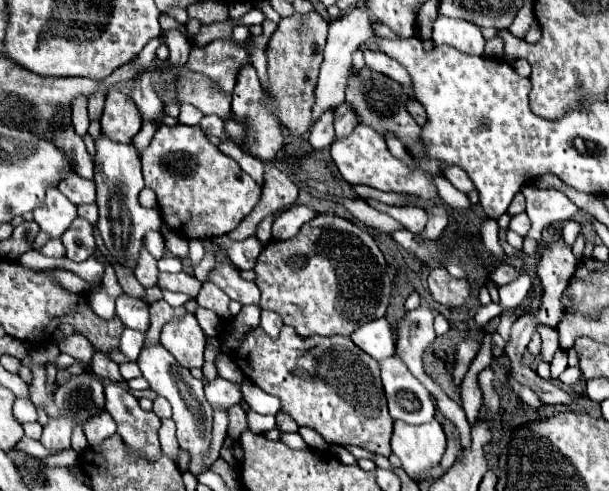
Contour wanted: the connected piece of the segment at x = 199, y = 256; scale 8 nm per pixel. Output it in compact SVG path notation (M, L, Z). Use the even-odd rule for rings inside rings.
M189 240L189 258L196 266L204 257L204 247L200 240Z

